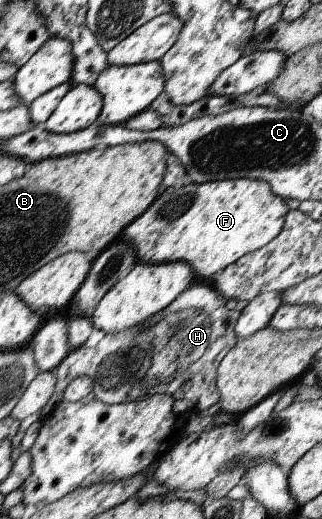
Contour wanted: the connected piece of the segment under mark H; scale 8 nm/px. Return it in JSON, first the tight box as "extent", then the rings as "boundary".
{"extent":[37,285,250,420],"boundary":[[[193,285],[183,290],[164,310],[151,316],[146,322],[131,326],[115,334],[108,334],[95,348],[89,349],[85,344],[69,351],[62,362],[55,368],[56,386],[48,404],[37,412],[39,420],[47,419],[53,410],[63,401],[64,389],[75,378],[90,375],[94,380],[93,393],[104,404],[122,404],[138,402],[153,395],[169,394],[174,399],[187,399],[192,410],[197,413],[209,409],[220,401],[216,386],[217,368],[227,352],[239,341],[235,333],[240,312],[250,301],[238,301],[234,309],[227,309],[228,299],[222,296],[215,287]]]}

